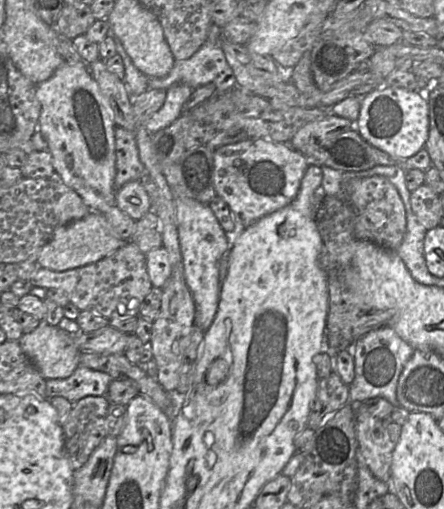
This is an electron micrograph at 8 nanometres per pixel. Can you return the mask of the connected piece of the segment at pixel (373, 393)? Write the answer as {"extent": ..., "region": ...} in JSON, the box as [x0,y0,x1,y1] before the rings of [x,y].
{"extent":[349,327,414,408],"region":[[[391,327],[372,330],[355,340],[352,345],[355,377],[349,385],[349,402],[353,408],[365,400],[383,397],[394,407],[400,406],[396,397],[398,379],[414,349],[400,338]]]}

